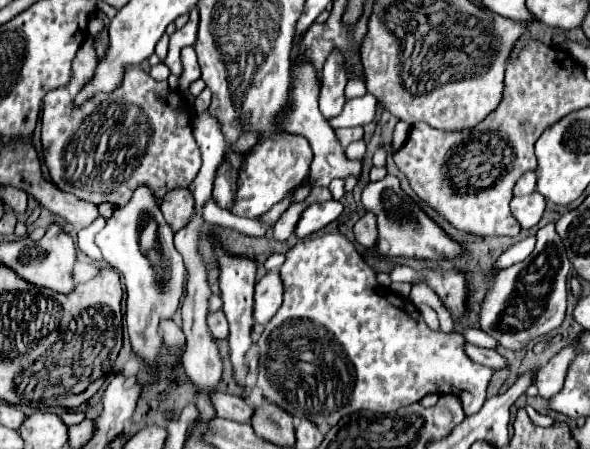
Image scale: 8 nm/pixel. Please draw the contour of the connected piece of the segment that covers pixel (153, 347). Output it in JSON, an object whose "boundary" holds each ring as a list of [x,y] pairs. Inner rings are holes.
{"boundary":[[[139,185],[129,199],[127,205],[117,207],[115,213],[107,219],[105,227],[97,233],[95,243],[103,253],[105,263],[109,263],[113,269],[121,273],[125,279],[127,289],[127,325],[129,325],[129,337],[133,351],[145,357],[149,363],[155,361],[161,347],[161,335],[159,335],[159,321],[173,317],[173,313],[179,309],[179,299],[183,295],[183,281],[185,281],[185,265],[181,261],[181,253],[177,253],[173,245],[173,229],[163,219],[163,213],[153,201],[153,191],[147,185]],[[153,219],[159,225],[159,243],[161,253],[167,261],[165,267],[157,269],[151,265],[147,255],[139,247],[139,235],[141,235],[141,223]]]}

